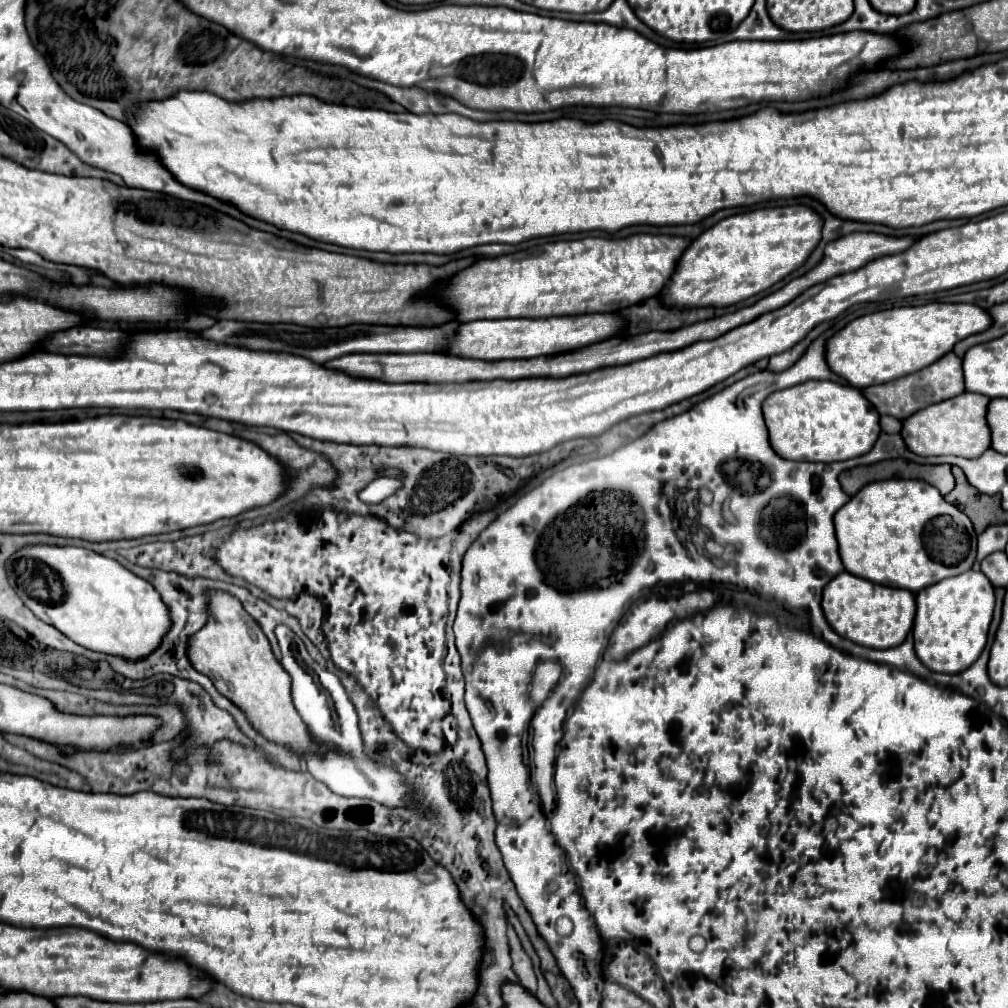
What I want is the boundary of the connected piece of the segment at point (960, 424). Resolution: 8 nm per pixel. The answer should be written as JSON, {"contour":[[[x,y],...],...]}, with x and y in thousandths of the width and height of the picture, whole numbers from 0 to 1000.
{"contour":[[[954,389],[946,395],[931,399],[929,403],[919,403],[905,411],[905,415],[895,417],[893,433],[903,448],[911,452],[954,452],[970,454],[982,444],[982,427],[978,421],[978,405],[982,395],[966,389]]]}

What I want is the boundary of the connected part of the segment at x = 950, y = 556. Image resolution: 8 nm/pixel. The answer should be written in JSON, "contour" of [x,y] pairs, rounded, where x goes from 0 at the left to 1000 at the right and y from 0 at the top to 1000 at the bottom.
{"contour":[[[885,474],[859,480],[849,492],[843,494],[841,500],[837,500],[827,510],[827,522],[831,534],[831,548],[837,563],[843,569],[863,575],[867,579],[883,579],[885,583],[911,587],[937,573],[950,571],[962,565],[968,558],[968,530],[962,514],[944,500],[937,498],[933,488],[915,476]]]}

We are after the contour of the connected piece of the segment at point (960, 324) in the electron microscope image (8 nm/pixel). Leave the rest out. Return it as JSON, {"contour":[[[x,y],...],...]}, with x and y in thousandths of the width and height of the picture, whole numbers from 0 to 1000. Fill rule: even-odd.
{"contour":[[[923,300],[915,304],[893,304],[865,310],[841,319],[819,337],[821,365],[847,385],[885,379],[923,363],[944,347],[948,339],[976,329],[984,321],[978,308],[968,302]]]}

